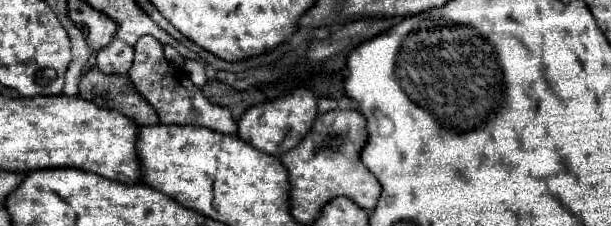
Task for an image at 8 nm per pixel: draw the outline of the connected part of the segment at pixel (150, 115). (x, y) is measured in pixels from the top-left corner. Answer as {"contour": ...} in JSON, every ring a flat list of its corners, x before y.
{"contour":[[95,66,81,76,79,96,99,108,117,110,139,126,159,124,157,112,141,98,129,76,107,76]]}

